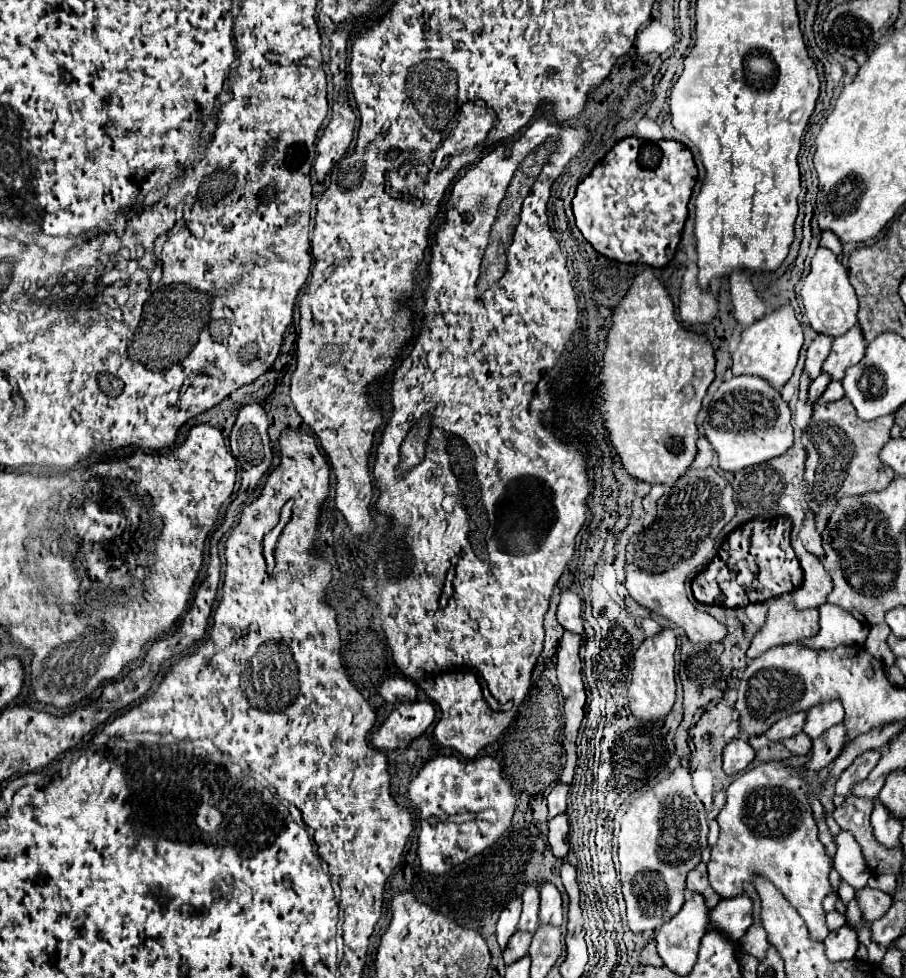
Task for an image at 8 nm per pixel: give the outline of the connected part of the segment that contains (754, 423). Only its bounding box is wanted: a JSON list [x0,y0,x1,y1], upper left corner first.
[704,376,792,470]

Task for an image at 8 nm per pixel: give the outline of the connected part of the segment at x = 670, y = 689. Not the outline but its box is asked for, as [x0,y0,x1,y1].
[628,630,676,722]

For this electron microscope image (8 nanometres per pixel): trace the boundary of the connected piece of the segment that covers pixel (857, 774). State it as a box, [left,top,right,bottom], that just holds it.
[836,750,880,796]

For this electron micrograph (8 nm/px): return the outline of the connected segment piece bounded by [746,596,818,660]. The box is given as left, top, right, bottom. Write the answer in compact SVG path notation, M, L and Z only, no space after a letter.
M780 596L770 600L768 620L762 626L762 630L754 636L746 656L752 660L774 646L798 642L804 638L812 638L816 634L818 634L818 610L808 608L798 612L788 598Z

